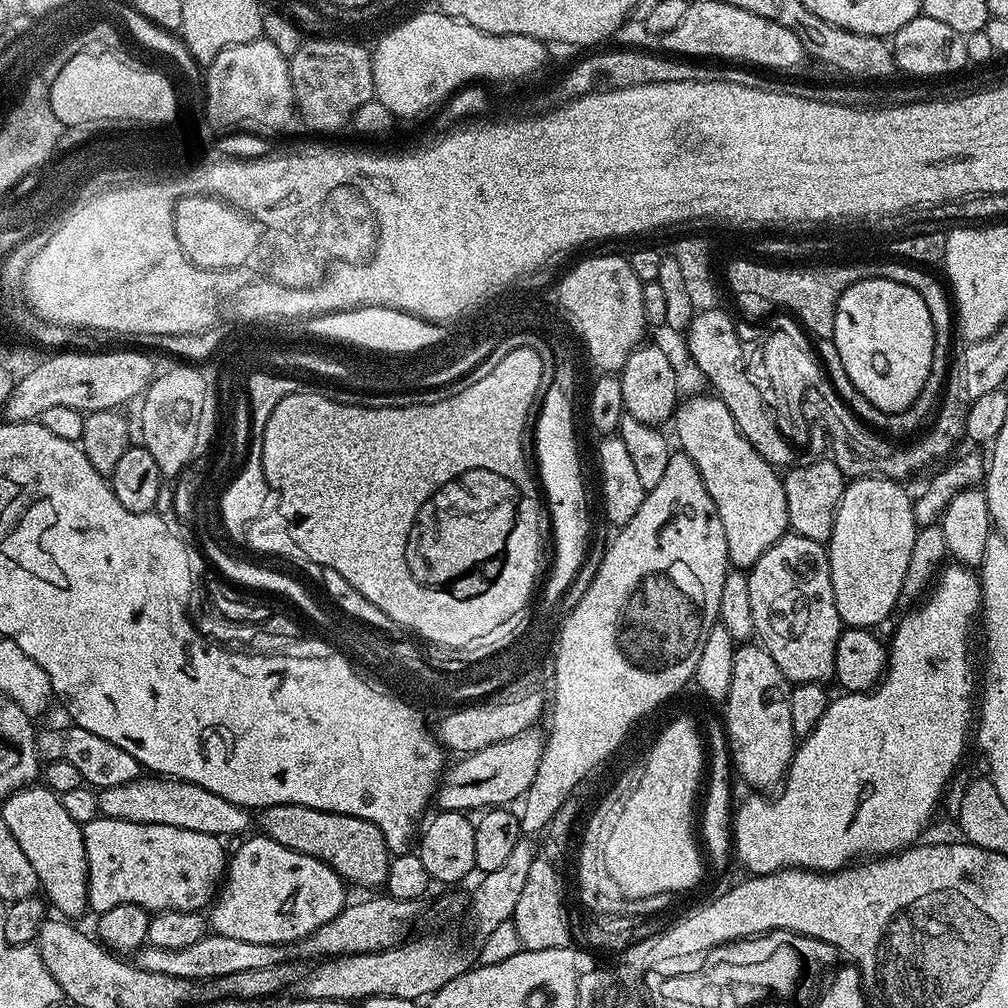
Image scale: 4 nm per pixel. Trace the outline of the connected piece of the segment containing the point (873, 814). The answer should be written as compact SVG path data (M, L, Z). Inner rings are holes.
M952 562L939 569L930 591L928 601L917 606L913 612L908 612L900 620L896 633L890 640L888 667L881 681L870 692L844 692L840 697L829 703L826 714L822 714L822 722L814 726L808 736L799 741L792 757L792 764L779 789L780 796L771 800L768 794L752 794L749 800L744 800L734 812L734 856L740 859L749 869L749 873L765 876L771 872L781 872L783 868L807 868L813 872L839 872L841 868L849 867L850 862L861 858L879 858L899 854L905 848L911 848L921 839L924 827L932 820L960 759L964 756L964 747L968 744L968 731L974 728L974 706L972 710L972 695L977 695L976 668L972 665L972 652L968 649L968 635L972 632L972 616L979 617L982 612L980 603L980 578L971 567L961 566Z

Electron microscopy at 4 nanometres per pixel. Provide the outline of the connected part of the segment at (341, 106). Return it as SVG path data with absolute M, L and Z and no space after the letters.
M305 39L304 45L290 57L290 67L292 89L296 99L295 111L312 132L336 132L339 128L347 129L358 106L366 106L366 102L370 102L376 95L371 51L352 40Z

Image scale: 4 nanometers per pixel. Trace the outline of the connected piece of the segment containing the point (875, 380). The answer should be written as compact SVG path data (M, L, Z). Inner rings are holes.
M871 276L854 282L838 298L831 343L836 346L838 358L842 358L842 366L846 366L846 374L850 374L850 382L867 400L874 402L880 412L904 412L918 399L928 380L936 331L930 310L926 310L926 302L922 302L918 290L894 282L891 276Z

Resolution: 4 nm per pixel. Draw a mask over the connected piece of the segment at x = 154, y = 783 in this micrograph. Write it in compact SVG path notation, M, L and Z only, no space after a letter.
M155 774L141 775L138 780L122 782L122 786L99 789L99 794L100 815L122 822L178 826L182 830L198 830L198 834L221 838L243 837L249 831L247 828L254 824L254 816L249 809L226 802L226 798L218 798L218 794L210 794L210 790L197 784L161 778Z

